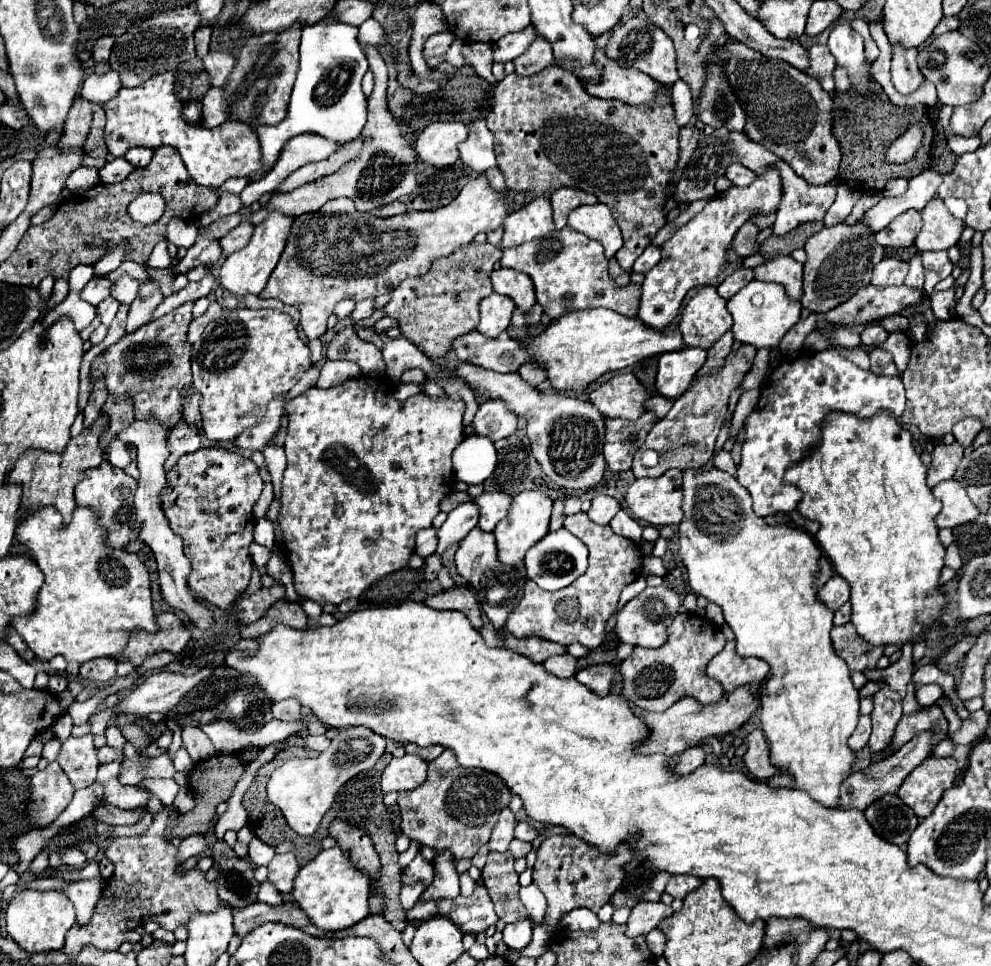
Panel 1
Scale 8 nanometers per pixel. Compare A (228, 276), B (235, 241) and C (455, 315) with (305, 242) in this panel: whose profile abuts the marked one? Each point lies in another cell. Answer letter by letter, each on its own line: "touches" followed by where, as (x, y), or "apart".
A: touches (278, 259)
B: apart
C: touches (427, 270)

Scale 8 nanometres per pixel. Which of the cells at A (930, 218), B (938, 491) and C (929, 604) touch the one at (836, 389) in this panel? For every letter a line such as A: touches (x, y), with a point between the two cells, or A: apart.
A: apart
B: apart
C: touches (819, 440)

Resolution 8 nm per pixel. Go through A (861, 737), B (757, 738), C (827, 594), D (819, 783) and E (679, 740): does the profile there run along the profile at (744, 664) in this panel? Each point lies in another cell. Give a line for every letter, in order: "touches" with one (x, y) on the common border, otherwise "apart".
A: apart
B: apart
C: apart
D: touches (758, 658)
E: touches (742, 687)

